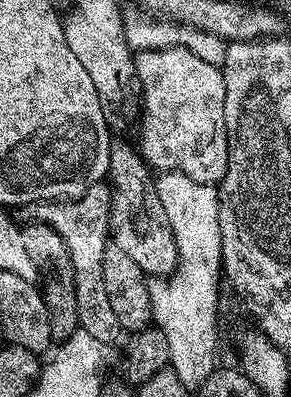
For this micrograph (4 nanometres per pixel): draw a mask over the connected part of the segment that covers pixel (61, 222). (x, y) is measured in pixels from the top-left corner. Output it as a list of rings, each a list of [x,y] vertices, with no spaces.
[[[102,182],[92,184],[83,195],[62,200],[60,202],[38,202],[32,205],[32,219],[39,224],[51,226],[51,230],[55,230],[55,234],[59,234],[59,238],[63,238],[63,242],[67,242],[67,250],[71,254],[71,279],[74,288],[77,289],[77,303],[79,307],[79,318],[82,322],[89,320],[88,308],[85,303],[89,300],[89,288],[95,290],[103,289],[103,274],[101,267],[103,266],[103,258],[107,255],[107,249],[111,244],[109,234],[109,219],[111,218],[111,194],[109,193],[108,183]]]

